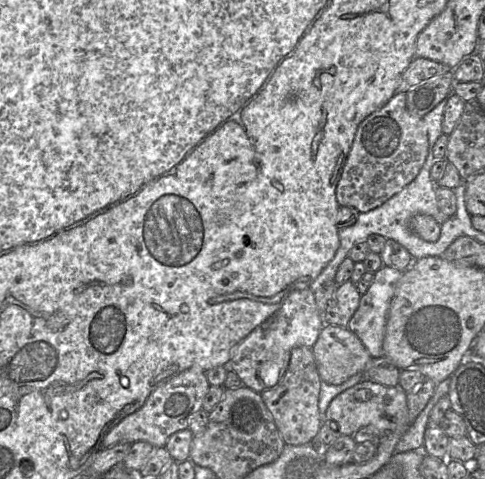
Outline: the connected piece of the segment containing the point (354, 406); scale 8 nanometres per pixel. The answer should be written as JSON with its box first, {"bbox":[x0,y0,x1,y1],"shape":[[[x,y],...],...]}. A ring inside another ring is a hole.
{"bbox":[323,380,410,436],"shape":[[[362,380],[359,384],[337,395],[323,415],[323,423],[335,422],[340,435],[351,436],[362,427],[372,426],[381,435],[399,431],[405,433],[410,427],[407,409],[407,393],[398,385],[387,387]]]}

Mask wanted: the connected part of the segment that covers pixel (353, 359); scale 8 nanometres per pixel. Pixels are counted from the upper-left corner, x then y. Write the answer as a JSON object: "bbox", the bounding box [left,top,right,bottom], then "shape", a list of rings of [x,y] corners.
{"bbox":[311,325,371,385],"shape":[[[324,325],[311,350],[321,381],[330,385],[363,374],[371,359],[353,332],[336,325]]]}

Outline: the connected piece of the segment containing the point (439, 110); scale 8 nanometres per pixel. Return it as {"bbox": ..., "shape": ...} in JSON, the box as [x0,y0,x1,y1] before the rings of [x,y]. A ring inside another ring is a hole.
{"bbox":[309,97,463,292],"shape":[[[448,97],[443,99],[433,110],[421,118],[425,124],[428,134],[428,154],[425,163],[416,178],[381,206],[365,213],[359,213],[359,216],[354,224],[338,230],[340,241],[339,247],[334,257],[324,267],[318,277],[309,284],[309,288],[313,292],[325,282],[333,281],[339,265],[346,257],[348,257],[348,253],[351,248],[359,242],[367,241],[368,236],[372,234],[379,234],[386,239],[396,241],[409,252],[414,260],[441,255],[458,237],[463,235],[460,221],[455,216],[447,217],[439,210],[435,195],[435,182],[433,182],[430,177],[431,168],[436,161],[433,156],[433,148],[437,139],[443,134],[442,122],[447,100]],[[418,214],[431,216],[439,224],[441,224],[440,237],[436,242],[427,242],[411,231],[410,220]]]}

